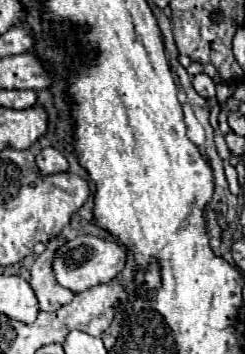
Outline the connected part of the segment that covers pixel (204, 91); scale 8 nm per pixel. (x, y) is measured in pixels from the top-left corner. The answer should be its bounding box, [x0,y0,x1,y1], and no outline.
[193,72,215,98]

